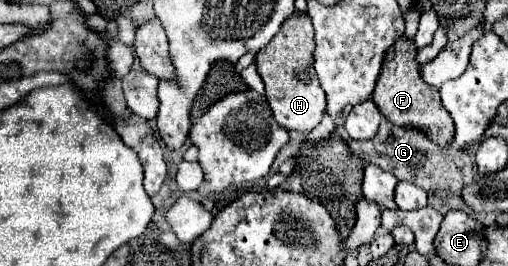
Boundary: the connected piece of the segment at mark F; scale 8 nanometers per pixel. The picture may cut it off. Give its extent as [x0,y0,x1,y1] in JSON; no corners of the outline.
[373,37,455,145]

